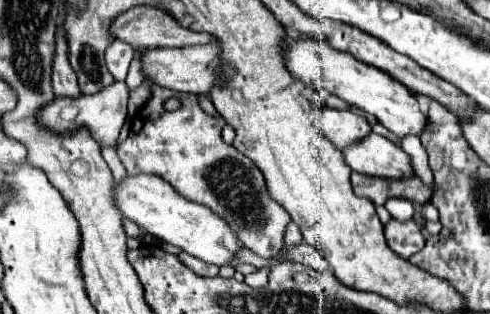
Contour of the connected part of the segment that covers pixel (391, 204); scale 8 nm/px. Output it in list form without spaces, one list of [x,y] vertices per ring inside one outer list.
[[[388,199],[386,209],[396,221],[410,221],[414,215],[414,205],[408,199]]]

